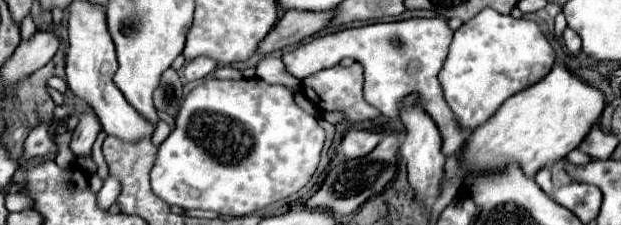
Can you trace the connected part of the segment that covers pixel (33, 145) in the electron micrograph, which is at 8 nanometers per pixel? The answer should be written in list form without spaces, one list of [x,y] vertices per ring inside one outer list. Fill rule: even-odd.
[[[39,125],[35,127],[35,131],[31,131],[31,135],[25,141],[25,153],[21,157],[21,163],[25,163],[29,157],[37,157],[37,155],[47,155],[55,151],[55,141],[49,135],[49,125]]]

